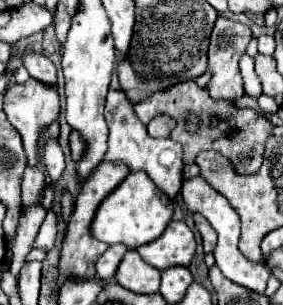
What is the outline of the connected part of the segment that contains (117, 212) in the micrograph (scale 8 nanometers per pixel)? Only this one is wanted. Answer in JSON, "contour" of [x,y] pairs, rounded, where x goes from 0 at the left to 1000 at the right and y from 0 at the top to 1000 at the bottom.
{"contour":[[[463,564],[420,603],[420,616],[406,616],[364,656],[364,669],[350,669],[322,734],[322,761],[329,761],[329,780],[385,807],[442,800],[456,820],[484,820],[491,807],[555,787],[590,748],[604,708],[611,708],[604,649],[583,643],[583,630],[569,630],[512,564]]]}

